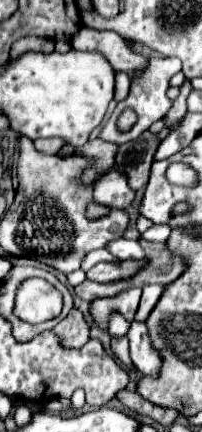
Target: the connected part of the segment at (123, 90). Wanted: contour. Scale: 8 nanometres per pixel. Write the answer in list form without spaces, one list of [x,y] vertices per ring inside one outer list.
[[[117,73],[117,83],[115,83],[115,101],[123,101],[129,93],[129,77],[125,73]]]

